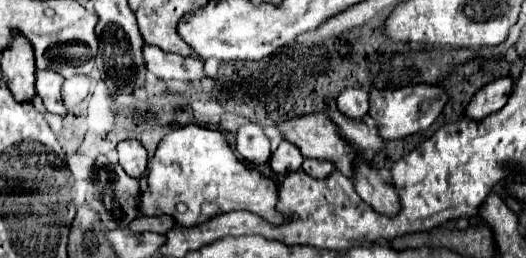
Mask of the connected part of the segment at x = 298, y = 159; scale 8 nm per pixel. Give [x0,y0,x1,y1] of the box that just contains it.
[269,142,303,174]

